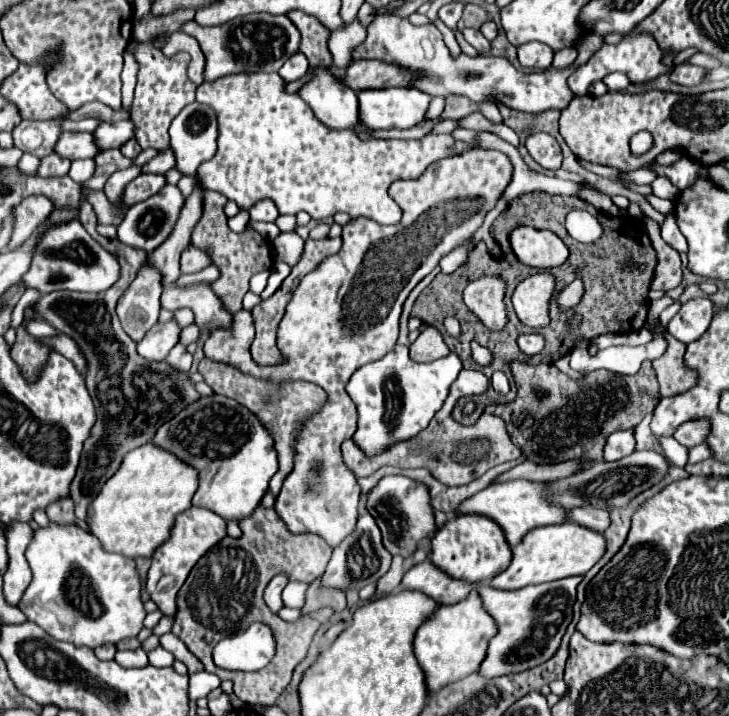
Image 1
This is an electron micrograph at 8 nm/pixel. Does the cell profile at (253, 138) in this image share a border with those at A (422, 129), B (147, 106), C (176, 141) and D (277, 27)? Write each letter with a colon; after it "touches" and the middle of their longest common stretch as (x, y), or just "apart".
A: touches (400, 139)
B: touches (195, 92)
C: touches (217, 132)
D: touches (241, 72)

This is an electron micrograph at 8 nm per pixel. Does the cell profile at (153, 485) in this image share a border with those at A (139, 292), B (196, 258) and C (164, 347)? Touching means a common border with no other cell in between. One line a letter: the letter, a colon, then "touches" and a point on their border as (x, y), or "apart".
A: apart
B: apart
C: apart

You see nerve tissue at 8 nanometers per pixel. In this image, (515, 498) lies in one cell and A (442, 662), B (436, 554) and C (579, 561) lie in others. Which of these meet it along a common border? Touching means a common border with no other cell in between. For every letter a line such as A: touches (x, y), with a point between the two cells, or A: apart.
A: apart
B: touches (489, 519)
C: touches (536, 527)

